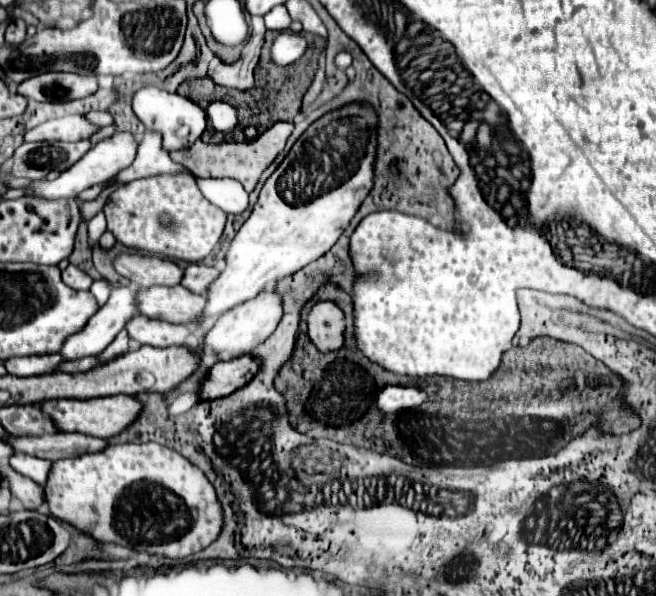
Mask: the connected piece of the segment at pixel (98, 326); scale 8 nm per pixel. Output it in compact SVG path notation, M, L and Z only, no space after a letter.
M126 285L126 287L112 289L112 295L106 301L106 305L102 305L98 309L98 313L92 315L92 319L88 321L88 325L80 333L76 333L76 335L72 335L72 337L66 339L66 343L64 343L64 347L62 347L60 353L68 361L74 361L74 359L80 359L80 357L88 357L88 355L100 355L114 341L114 337L126 327L126 321L130 321L130 317L138 315L136 293L138 293L138 287L136 285L134 287Z

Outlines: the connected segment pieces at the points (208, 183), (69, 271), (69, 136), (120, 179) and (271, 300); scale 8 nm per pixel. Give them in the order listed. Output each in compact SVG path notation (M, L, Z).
M230 177L198 179L198 185L204 197L226 213L238 215L248 209L248 193L242 189L240 181L236 179L230 179Z
M68 265L64 271L62 271L62 281L66 285L70 285L72 289L78 289L78 291L88 291L90 285L92 285L92 277L86 275L84 271L76 269L74 265Z
M66 115L62 119L50 119L34 129L30 129L26 133L26 141L82 141L82 139L90 139L98 131L100 131L100 127L90 123L86 119L86 115Z
M144 133L144 139L140 141L138 147L138 155L134 159L134 163L126 169L122 169L106 187L110 185L122 185L134 179L142 179L142 177L150 177L150 175L162 175L162 173L178 173L184 167L174 163L170 159L170 155L160 147L160 135L158 133Z
M262 291L258 293L254 299L248 299L236 307L232 307L230 311L226 311L216 325L208 331L206 335L206 345L204 349L212 355L216 355L220 361L224 359L232 359L232 357L240 357L242 353L252 353L260 343L264 343L270 333L278 327L280 319L284 315L282 309L282 297L276 291Z

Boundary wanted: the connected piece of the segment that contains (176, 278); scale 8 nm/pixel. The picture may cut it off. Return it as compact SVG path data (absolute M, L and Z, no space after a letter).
M120 255L114 259L116 271L138 283L140 287L152 285L178 285L184 277L184 271L166 257L142 257L142 255Z

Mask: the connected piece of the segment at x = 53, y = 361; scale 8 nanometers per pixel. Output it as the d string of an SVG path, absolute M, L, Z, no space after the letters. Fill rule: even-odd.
M60 353L54 355L38 355L38 357L10 357L6 359L6 369L16 377L36 377L46 373L56 373L56 369L66 359Z

